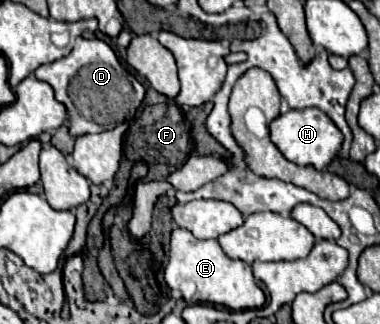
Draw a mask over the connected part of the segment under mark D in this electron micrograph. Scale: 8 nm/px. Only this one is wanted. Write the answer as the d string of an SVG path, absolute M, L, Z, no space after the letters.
M78 37L68 57L62 57L48 65L40 65L34 75L40 81L50 83L56 93L56 99L66 105L70 133L74 137L86 133L100 133L108 127L116 127L116 123L126 121L132 111L136 111L138 99L142 101L144 97L144 87L140 85L140 81L120 65L110 45L96 37Z

